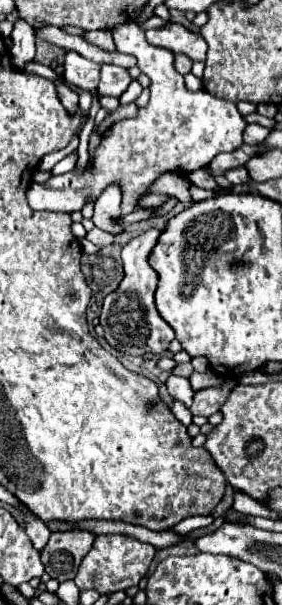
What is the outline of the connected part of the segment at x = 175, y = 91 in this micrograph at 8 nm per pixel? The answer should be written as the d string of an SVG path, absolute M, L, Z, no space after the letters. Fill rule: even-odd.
M136 22L114 26L114 44L118 52L138 58L138 68L152 80L150 100L144 108L138 108L134 120L120 120L102 132L100 146L82 172L74 168L42 184L34 182L28 188L28 204L32 210L72 214L96 200L106 186L116 184L122 190L122 214L126 216L138 206L140 198L150 192L158 176L166 172L190 174L206 168L216 154L232 152L242 145L246 122L236 110L236 104L204 90L190 92L184 86L184 78L174 70L174 54L166 48L148 44L144 30Z

